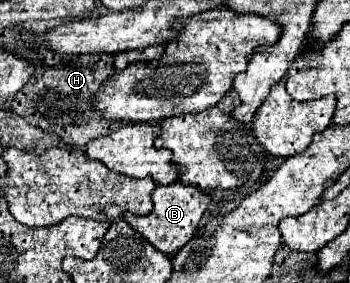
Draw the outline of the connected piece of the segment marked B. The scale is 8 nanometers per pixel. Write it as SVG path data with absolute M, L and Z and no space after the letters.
M172 183L172 185L156 185L154 193L152 193L152 201L154 201L154 209L150 215L138 217L138 215L124 215L124 221L136 229L142 237L146 237L158 251L166 253L166 255L174 255L180 251L180 247L184 247L196 227L198 221L202 219L204 211L210 205L210 195L206 195L204 191L198 191L196 187L190 185L182 185L182 183Z

